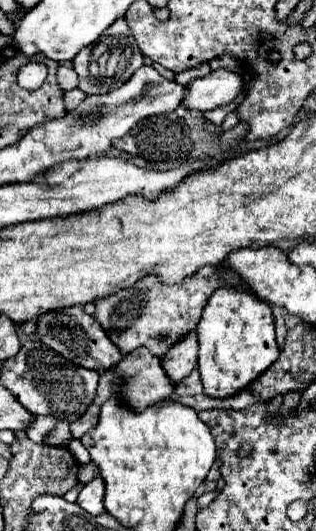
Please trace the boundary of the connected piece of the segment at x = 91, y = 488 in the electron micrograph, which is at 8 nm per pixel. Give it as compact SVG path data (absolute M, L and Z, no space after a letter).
M95 476L91 482L87 482L83 486L83 490L79 492L77 504L83 506L83 510L87 510L89 514L103 514L105 506L103 506L103 498L105 498L105 482L101 476Z

